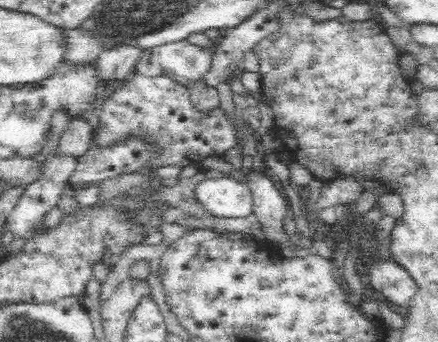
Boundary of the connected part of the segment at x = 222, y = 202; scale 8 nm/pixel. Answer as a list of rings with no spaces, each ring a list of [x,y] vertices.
[[[228,177],[206,178],[194,184],[192,195],[206,216],[240,218],[253,215],[253,200],[245,183]]]

